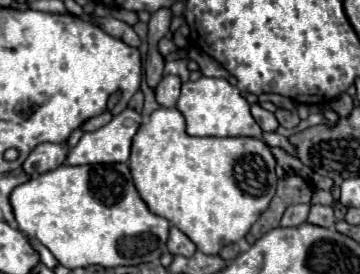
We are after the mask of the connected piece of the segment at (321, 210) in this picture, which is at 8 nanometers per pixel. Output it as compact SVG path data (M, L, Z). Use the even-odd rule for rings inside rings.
M312 205L306 221L312 225L320 225L320 227L332 227L334 211L332 211L332 207L326 207L326 205Z

